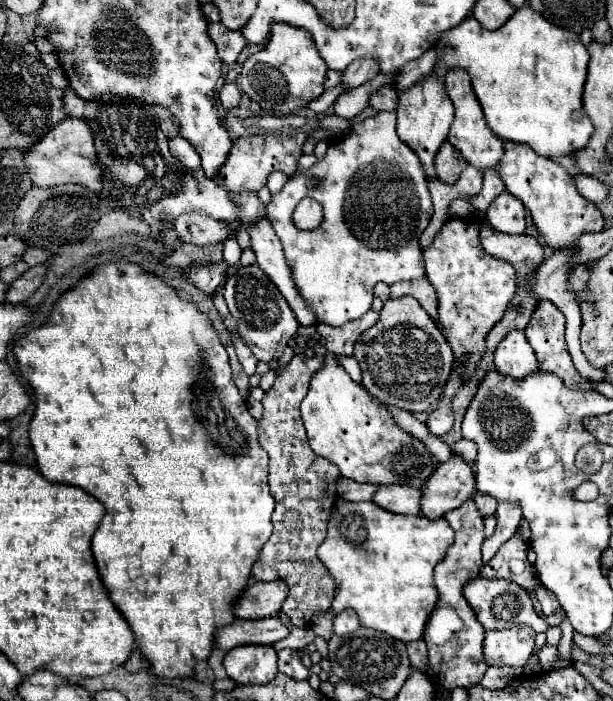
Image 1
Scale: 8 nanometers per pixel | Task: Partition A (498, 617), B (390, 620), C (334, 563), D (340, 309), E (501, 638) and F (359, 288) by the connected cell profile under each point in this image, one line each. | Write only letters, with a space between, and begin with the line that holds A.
A
B C
D F
E

